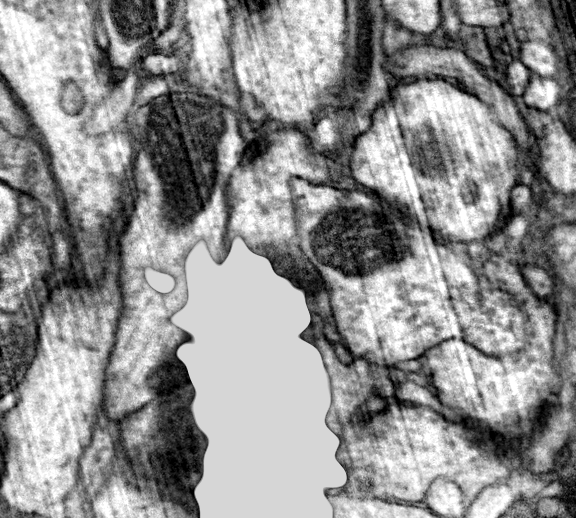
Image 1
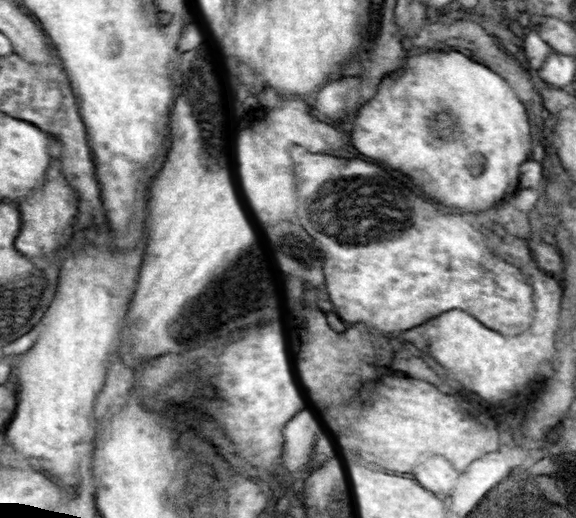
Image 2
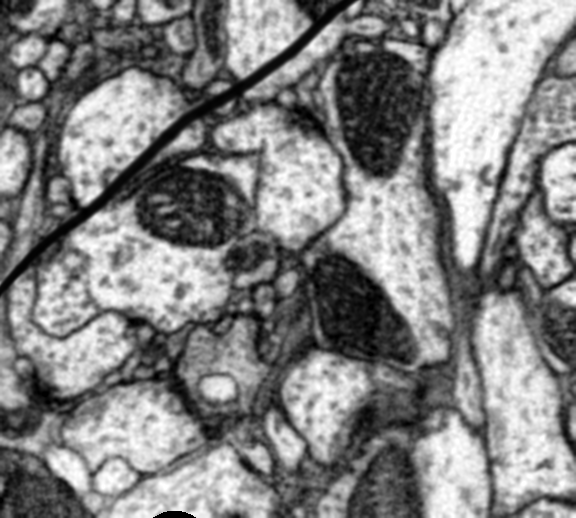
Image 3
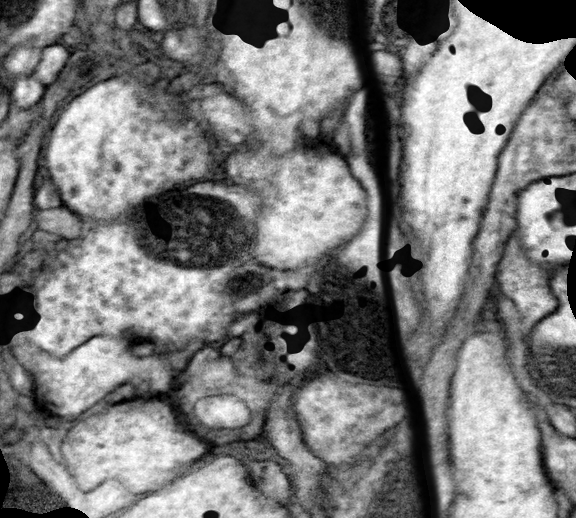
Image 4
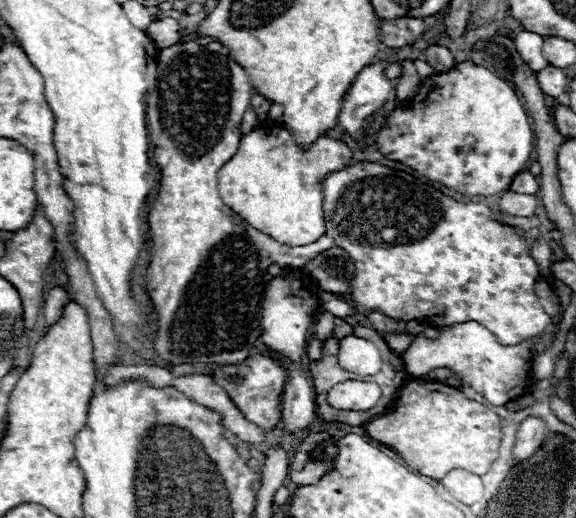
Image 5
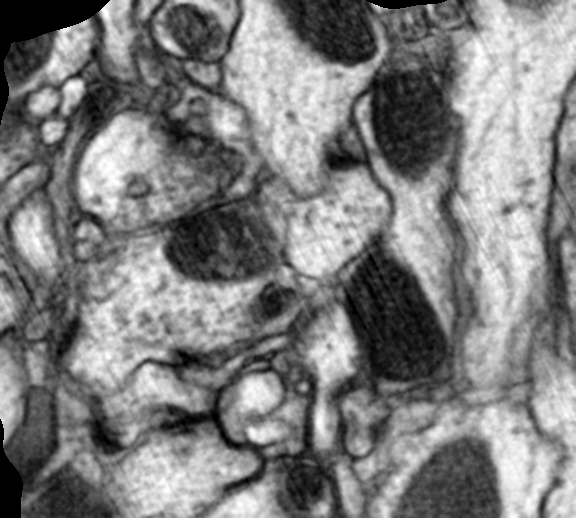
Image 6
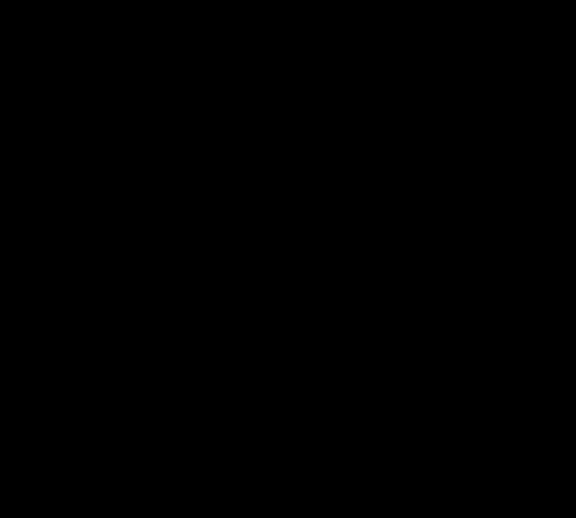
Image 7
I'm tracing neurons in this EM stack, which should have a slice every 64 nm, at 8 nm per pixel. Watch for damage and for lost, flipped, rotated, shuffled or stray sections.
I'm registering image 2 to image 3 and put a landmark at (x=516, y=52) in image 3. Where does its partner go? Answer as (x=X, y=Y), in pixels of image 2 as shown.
(x=84, y=29)

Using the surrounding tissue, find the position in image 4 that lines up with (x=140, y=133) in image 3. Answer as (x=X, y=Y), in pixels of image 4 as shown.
(x=131, y=134)

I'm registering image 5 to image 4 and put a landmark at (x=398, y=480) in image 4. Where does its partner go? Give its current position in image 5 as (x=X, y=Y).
(x=191, y=457)

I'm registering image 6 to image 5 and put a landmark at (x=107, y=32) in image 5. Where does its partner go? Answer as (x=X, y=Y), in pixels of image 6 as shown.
(x=495, y=54)

